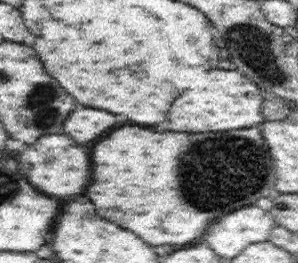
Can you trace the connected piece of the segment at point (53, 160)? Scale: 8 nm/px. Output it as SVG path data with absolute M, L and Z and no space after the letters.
M67 134L41 136L35 144L27 146L21 152L19 164L35 189L48 196L79 194L79 192L83 192L83 188L89 184L89 178L91 178L91 164L89 164L89 156L87 156L85 148Z

